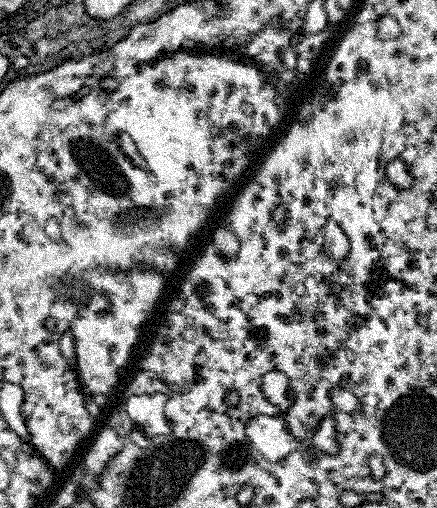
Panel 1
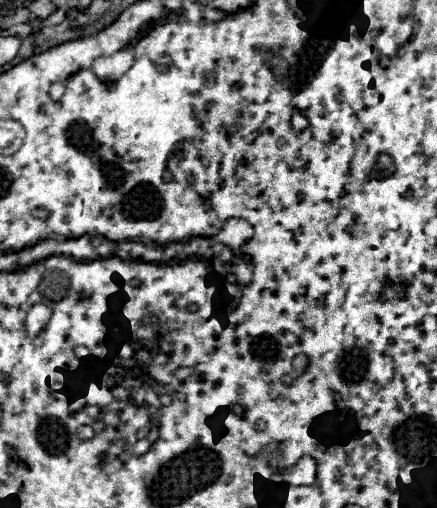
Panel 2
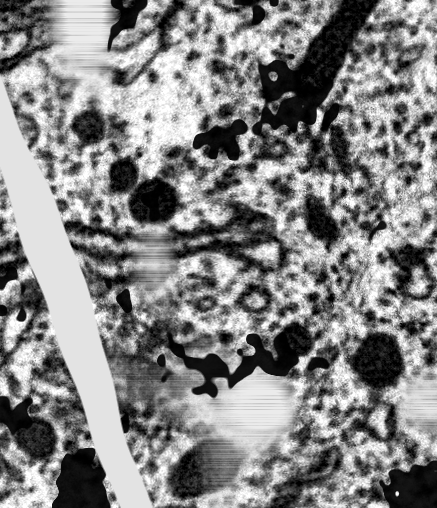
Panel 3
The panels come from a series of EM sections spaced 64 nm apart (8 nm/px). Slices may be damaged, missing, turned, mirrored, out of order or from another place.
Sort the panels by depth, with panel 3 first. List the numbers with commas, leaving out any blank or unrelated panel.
3, 2, 1

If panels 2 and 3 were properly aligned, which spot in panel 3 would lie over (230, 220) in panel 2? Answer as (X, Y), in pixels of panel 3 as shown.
(250, 213)

